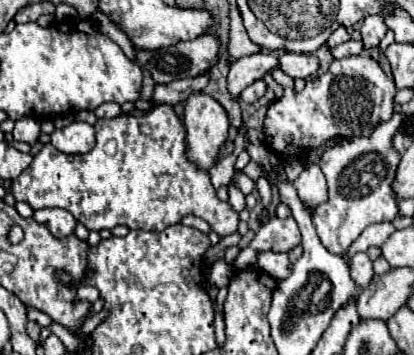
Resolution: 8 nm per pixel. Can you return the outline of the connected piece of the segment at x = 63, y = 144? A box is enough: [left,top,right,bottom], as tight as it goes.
[51,121,95,153]

